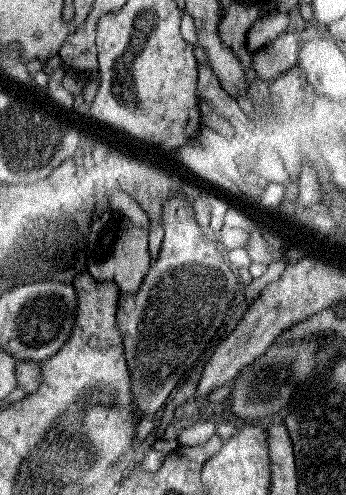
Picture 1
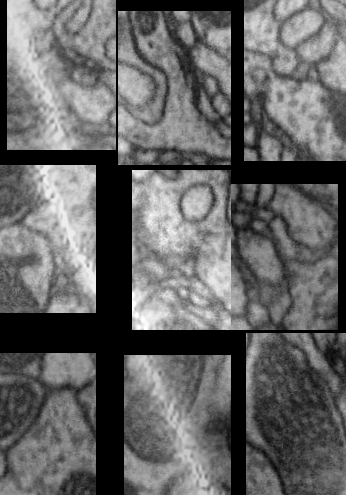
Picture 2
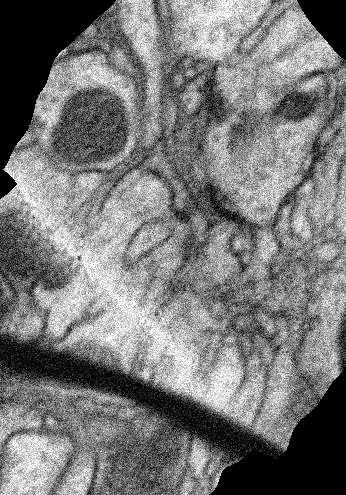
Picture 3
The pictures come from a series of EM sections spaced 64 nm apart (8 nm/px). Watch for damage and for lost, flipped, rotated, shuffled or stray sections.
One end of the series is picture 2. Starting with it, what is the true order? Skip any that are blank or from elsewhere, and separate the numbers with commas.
2, 3, 1

